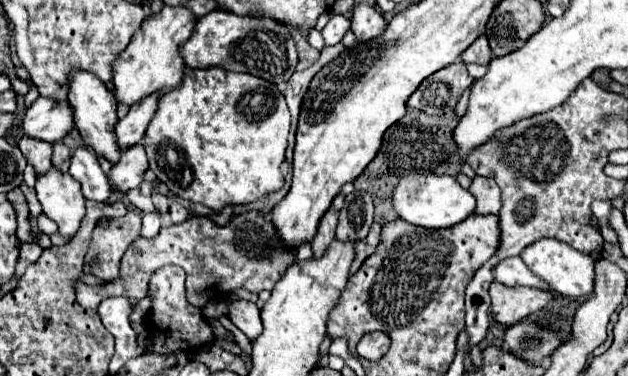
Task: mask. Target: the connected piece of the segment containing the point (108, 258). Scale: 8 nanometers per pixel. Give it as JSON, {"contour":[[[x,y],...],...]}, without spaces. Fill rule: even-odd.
{"contour":[[[129,210],[121,218],[113,218],[111,222],[99,220],[91,244],[84,259],[84,265],[91,263],[91,274],[97,278],[113,278],[119,276],[119,262],[129,244],[141,232],[141,214],[139,210]]]}

